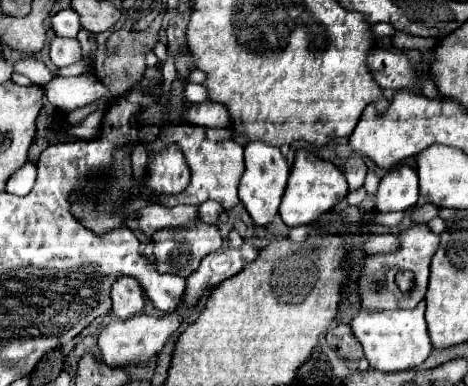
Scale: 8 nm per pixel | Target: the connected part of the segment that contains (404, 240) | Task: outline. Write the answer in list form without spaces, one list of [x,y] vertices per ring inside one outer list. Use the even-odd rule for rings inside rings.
[[[413,224],[411,228],[399,232],[399,248],[395,252],[367,256],[363,260],[363,268],[357,278],[357,290],[361,296],[361,310],[385,312],[385,310],[399,310],[399,308],[415,308],[425,298],[425,292],[427,292],[429,264],[431,264],[431,254],[435,252],[435,246],[439,246],[439,236],[429,232],[427,226]],[[403,270],[413,272],[411,292],[397,290],[395,276],[397,276],[397,272],[403,272]]]

